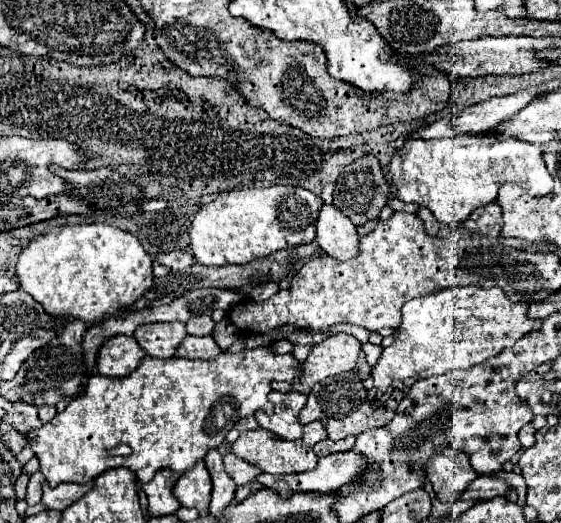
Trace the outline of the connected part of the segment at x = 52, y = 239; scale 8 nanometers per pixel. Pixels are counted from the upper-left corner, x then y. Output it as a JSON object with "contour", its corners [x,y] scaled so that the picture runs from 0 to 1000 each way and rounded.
{"contour":[[[146,426],[82,438],[36,480],[29,503],[29,530],[36,537],[36,553],[53,560],[89,602],[135,606],[150,618],[175,614],[185,602],[207,598],[214,587],[235,583],[275,541],[271,495],[253,476],[250,461],[228,442],[217,442],[189,426]]]}

